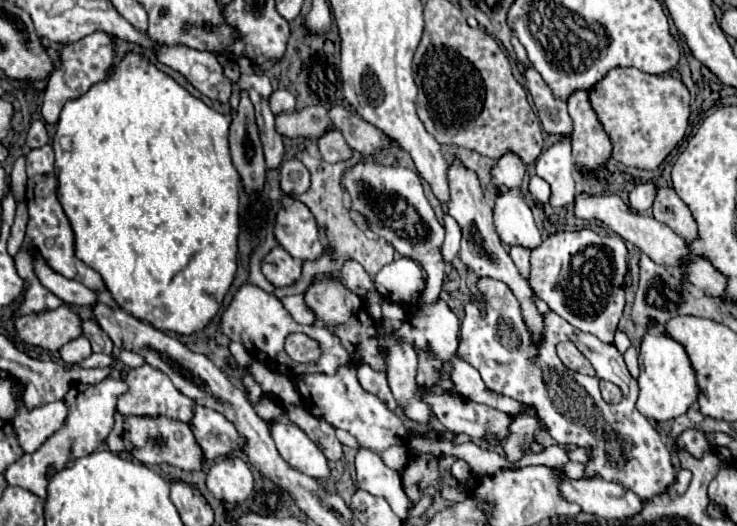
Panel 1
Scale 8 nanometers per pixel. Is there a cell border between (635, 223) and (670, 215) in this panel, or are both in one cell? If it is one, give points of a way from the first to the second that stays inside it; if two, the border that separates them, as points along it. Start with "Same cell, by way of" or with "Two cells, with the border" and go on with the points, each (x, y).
Two cells, with the border (651, 213), (656, 220), (669, 226), (688, 243)

